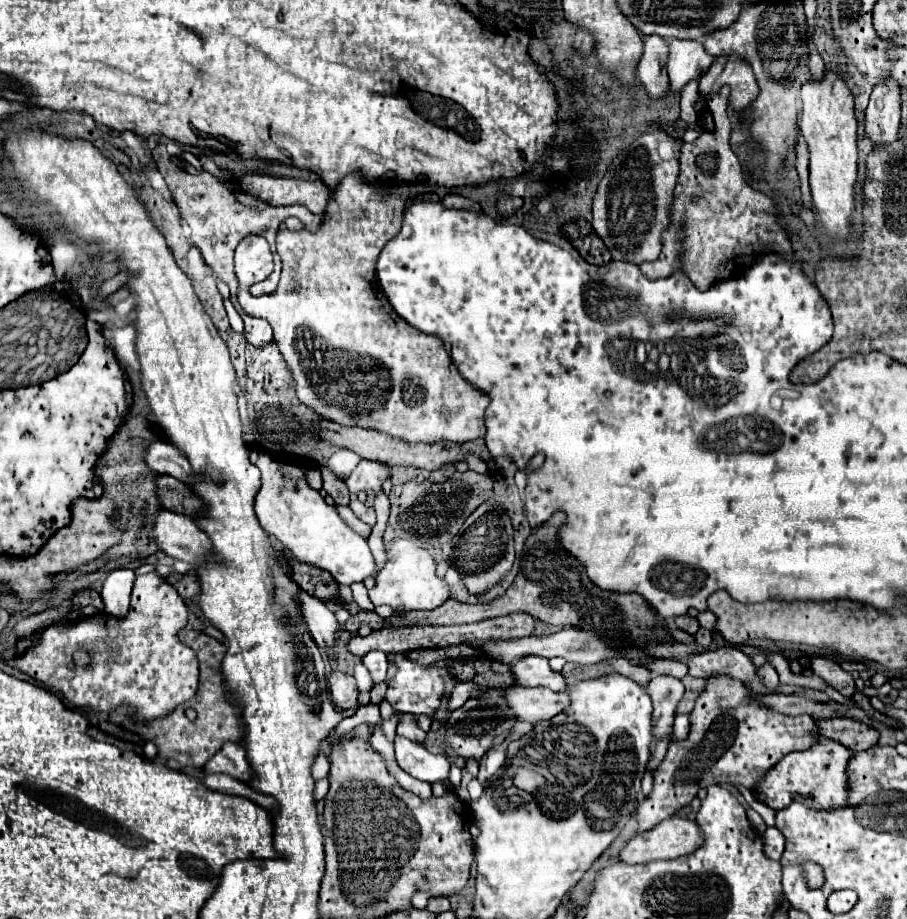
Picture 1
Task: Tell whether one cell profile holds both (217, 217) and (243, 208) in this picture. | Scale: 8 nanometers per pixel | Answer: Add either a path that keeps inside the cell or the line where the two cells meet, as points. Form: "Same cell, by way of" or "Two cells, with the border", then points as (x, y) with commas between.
Same cell, by way of (240, 207)

